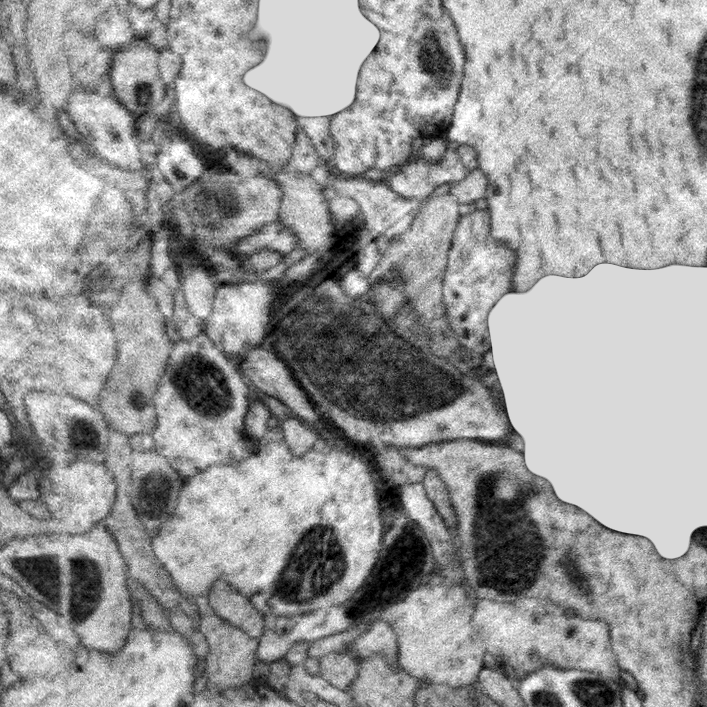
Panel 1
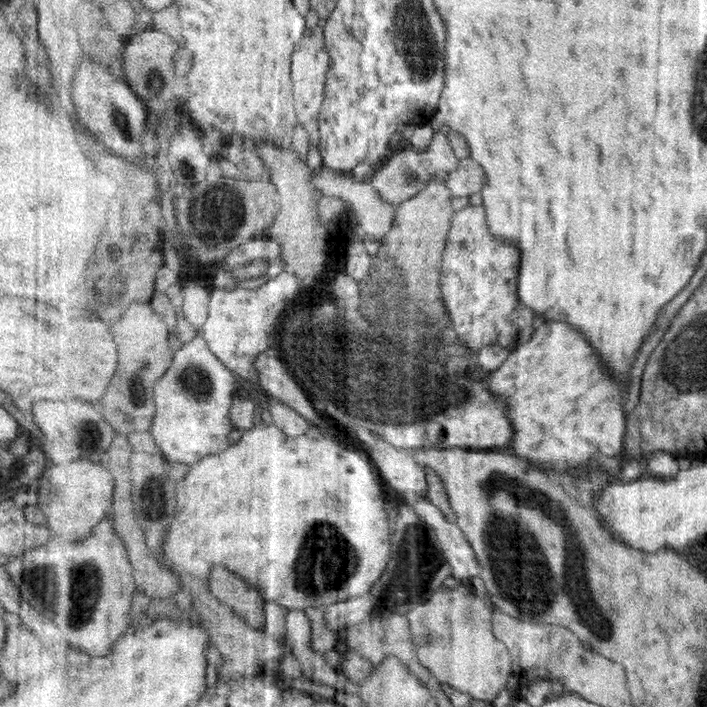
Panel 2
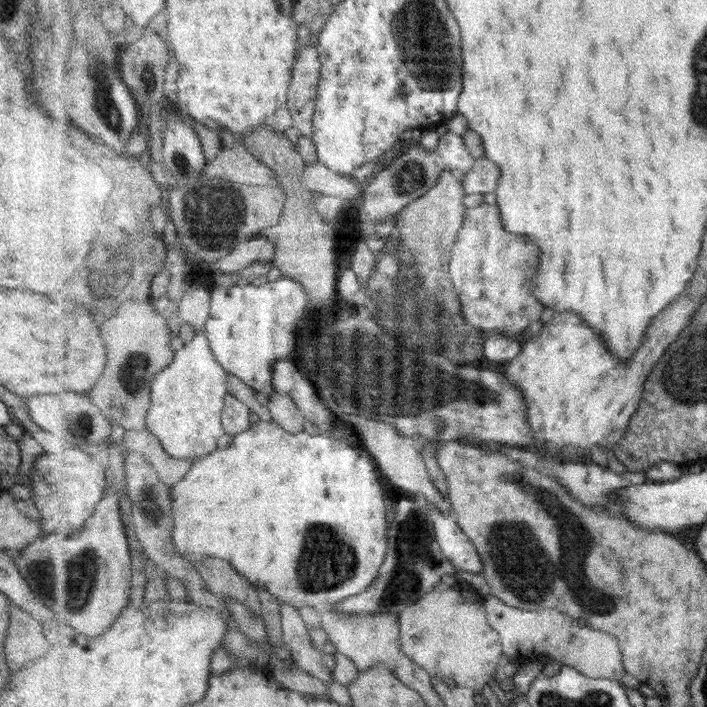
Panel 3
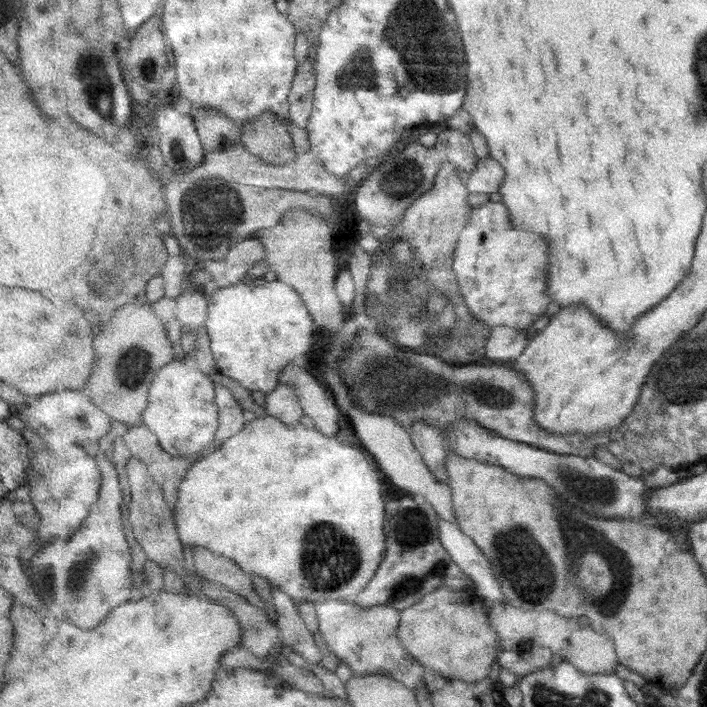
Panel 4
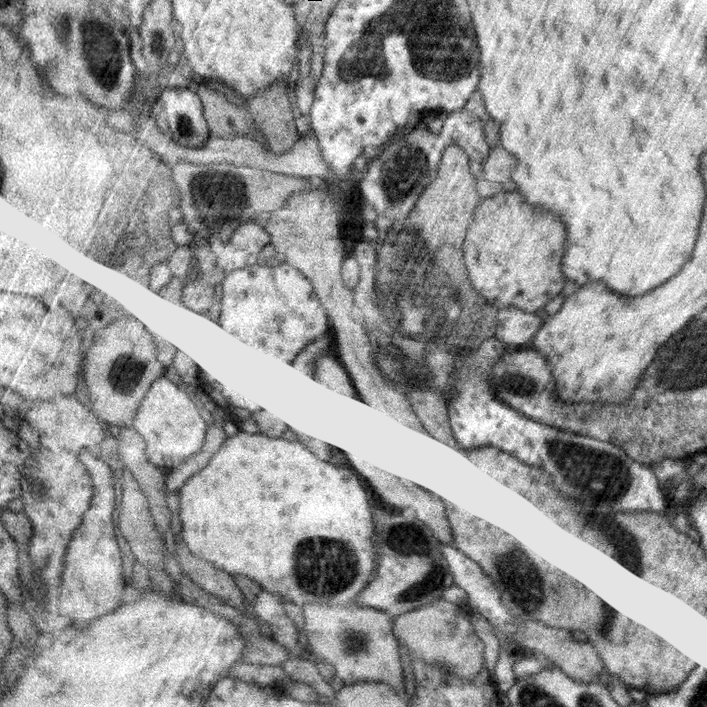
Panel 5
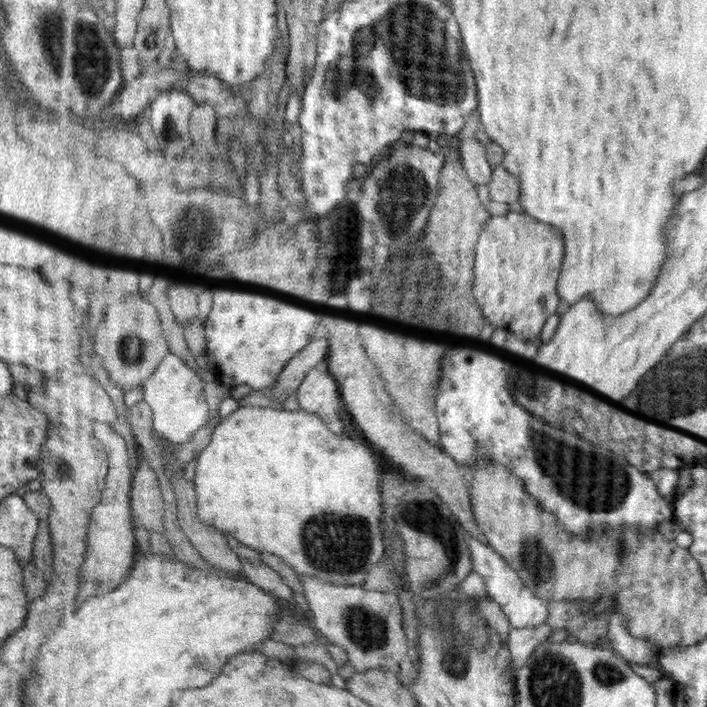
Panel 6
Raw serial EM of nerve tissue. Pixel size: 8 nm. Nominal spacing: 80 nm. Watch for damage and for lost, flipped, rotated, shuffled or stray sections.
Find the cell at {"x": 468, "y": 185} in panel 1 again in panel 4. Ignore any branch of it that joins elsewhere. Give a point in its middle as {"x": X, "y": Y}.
{"x": 489, "y": 177}

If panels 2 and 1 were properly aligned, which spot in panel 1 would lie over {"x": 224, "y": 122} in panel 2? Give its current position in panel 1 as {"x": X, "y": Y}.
{"x": 213, "y": 122}

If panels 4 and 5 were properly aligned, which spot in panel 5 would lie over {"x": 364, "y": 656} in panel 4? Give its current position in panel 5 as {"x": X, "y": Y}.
{"x": 359, "y": 663}

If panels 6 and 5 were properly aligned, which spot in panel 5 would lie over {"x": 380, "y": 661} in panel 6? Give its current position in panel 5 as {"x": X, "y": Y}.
{"x": 366, "y": 671}

